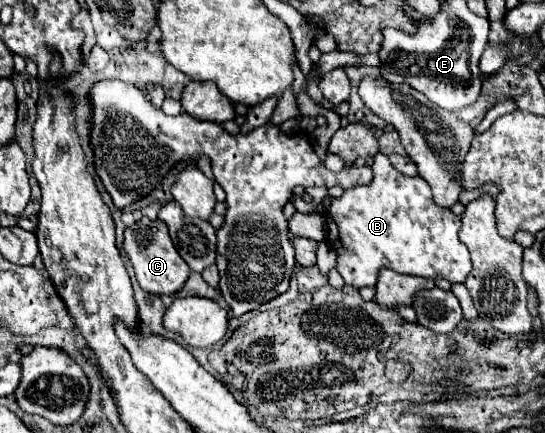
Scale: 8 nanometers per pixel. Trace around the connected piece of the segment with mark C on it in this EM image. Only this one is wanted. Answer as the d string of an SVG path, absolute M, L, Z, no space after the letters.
M142 216L142 220L128 226L124 232L124 252L132 260L138 284L150 294L172 296L174 292L178 292L184 286L186 278L190 276L190 268L182 260L182 256L176 252L172 240L170 240L168 228L166 228L166 224L162 224L162 220L150 220L150 218Z

